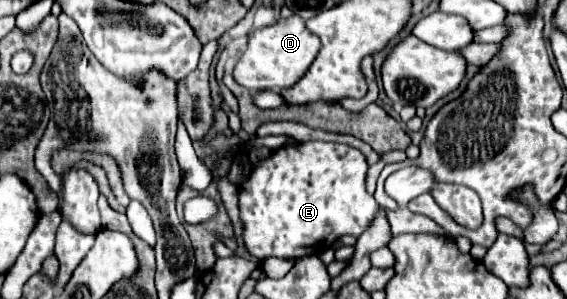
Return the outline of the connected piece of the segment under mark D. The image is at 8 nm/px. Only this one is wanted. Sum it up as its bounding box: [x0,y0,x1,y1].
[234,16,320,92]

